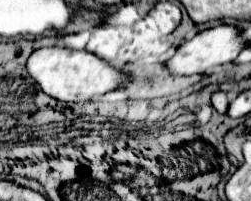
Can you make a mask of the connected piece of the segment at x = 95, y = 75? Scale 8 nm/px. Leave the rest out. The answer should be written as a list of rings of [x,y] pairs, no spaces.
[[[61,47],[35,49],[29,55],[25,69],[33,77],[33,81],[41,87],[43,93],[47,93],[53,99],[61,99],[61,101],[87,101],[89,97],[113,91],[121,83],[127,81],[127,77],[117,73],[111,65],[107,65],[99,57],[95,57],[87,51],[61,49]]]

